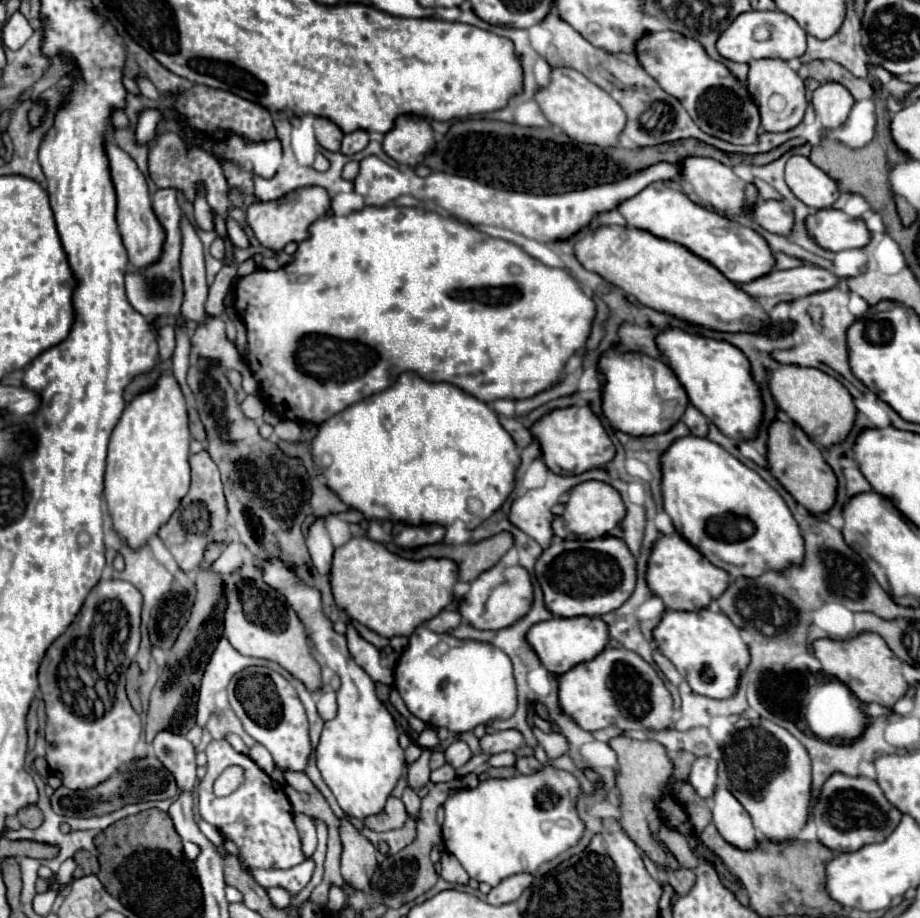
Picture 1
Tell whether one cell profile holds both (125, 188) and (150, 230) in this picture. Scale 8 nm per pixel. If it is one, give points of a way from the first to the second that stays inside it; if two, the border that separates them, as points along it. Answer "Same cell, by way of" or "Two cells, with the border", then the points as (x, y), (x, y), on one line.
Same cell, by way of (138, 211)

